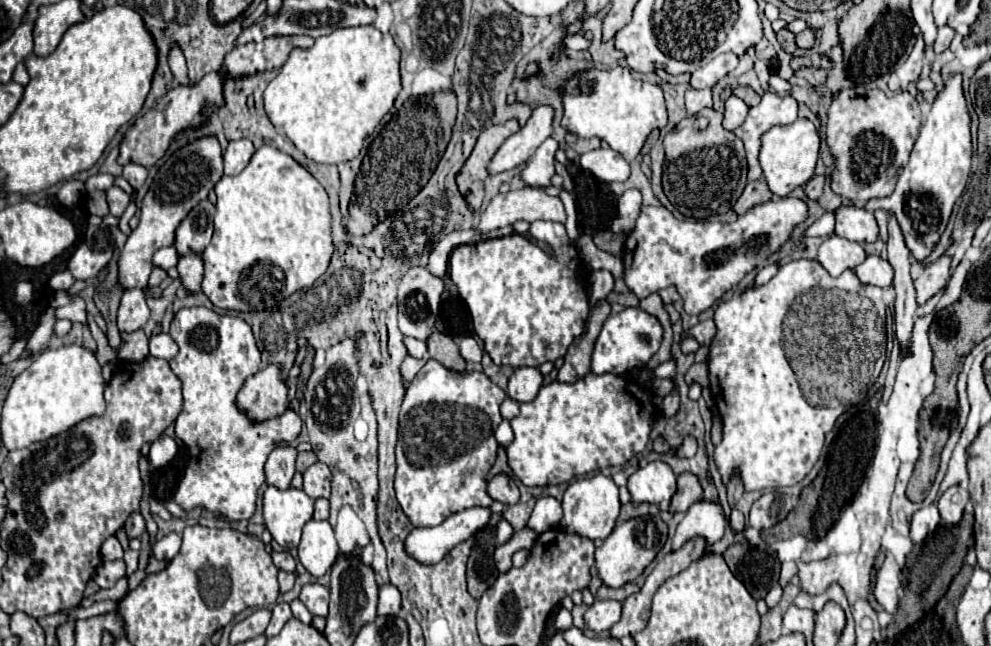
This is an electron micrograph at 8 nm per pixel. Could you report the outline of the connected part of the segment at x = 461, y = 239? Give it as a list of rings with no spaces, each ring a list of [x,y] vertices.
[[[461,230],[461,232],[451,232],[447,234],[431,252],[429,256],[429,264],[427,264],[427,270],[433,274],[433,276],[439,276],[443,278],[447,273],[447,262],[449,262],[449,254],[455,246],[461,246],[461,244],[469,244],[471,242],[473,232],[471,230]]]

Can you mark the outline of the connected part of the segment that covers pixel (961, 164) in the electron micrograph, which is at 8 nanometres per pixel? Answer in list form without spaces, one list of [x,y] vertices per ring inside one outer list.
[[[957,74],[937,92],[935,102],[931,104],[931,110],[919,130],[909,164],[903,168],[897,180],[895,192],[887,198],[869,200],[865,204],[847,200],[843,206],[857,206],[869,212],[873,212],[875,208],[875,210],[885,210],[891,216],[895,214],[903,230],[907,248],[911,250],[913,258],[921,262],[925,256],[929,256],[929,252],[937,244],[941,232],[947,226],[955,200],[963,194],[967,186],[971,174],[971,156],[973,156],[971,116],[963,92],[963,78],[961,74]]]

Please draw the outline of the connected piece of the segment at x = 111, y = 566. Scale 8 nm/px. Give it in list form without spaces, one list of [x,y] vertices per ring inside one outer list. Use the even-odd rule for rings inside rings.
[[[113,560],[113,562],[103,562],[97,572],[95,572],[95,582],[101,588],[111,588],[115,586],[115,582],[125,576],[125,562],[123,560]]]

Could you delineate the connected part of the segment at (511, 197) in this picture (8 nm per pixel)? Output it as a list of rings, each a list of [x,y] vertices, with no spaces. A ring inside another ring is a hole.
[[[521,188],[507,194],[497,194],[487,210],[481,214],[477,230],[481,234],[511,226],[517,220],[535,222],[535,220],[553,220],[565,224],[565,208],[559,196],[549,196],[541,188]]]

